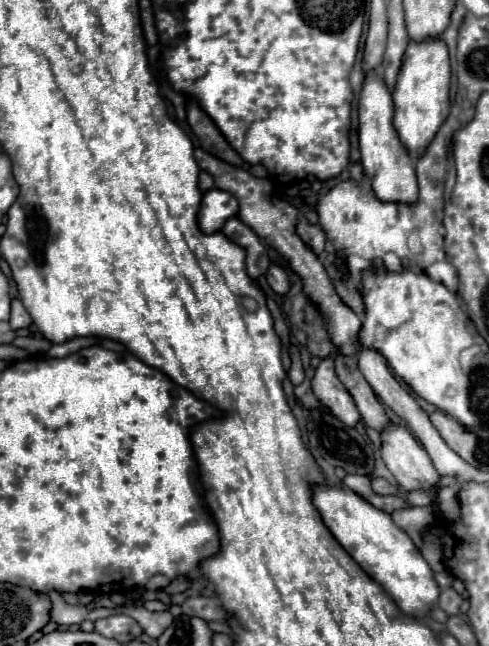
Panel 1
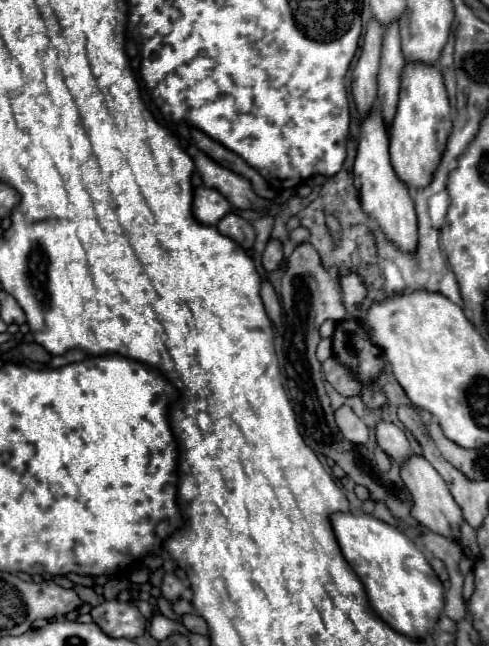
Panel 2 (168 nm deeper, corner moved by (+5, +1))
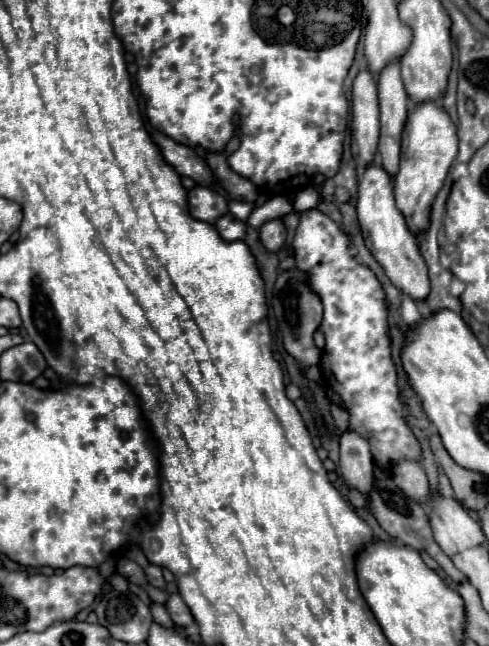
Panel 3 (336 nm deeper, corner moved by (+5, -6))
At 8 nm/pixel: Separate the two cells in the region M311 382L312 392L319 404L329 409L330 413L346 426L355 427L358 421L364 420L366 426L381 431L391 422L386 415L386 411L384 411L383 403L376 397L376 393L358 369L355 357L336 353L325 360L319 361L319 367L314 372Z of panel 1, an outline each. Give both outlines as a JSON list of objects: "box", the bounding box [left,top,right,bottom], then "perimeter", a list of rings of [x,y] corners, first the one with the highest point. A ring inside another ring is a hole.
[{"box":[334,353,391,431],"perimeter":[[[336,353],[334,354],[334,366],[336,376],[354,398],[361,420],[364,420],[366,426],[376,431],[384,429],[391,420],[384,411],[383,403],[376,397],[376,393],[358,369],[357,359]]]},{"box":[311,355,361,426],"perimeter":[[[334,355],[319,361],[319,367],[314,372],[311,382],[312,392],[319,404],[329,409],[330,413],[346,426],[357,426],[361,416],[354,398],[336,376]]]}]

